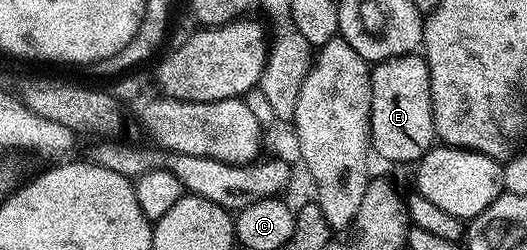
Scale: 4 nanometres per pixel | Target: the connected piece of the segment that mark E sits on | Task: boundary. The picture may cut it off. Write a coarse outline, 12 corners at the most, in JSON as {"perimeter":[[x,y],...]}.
{"perimeter":[[429,63],[372,65],[369,138],[412,165],[435,144]]}

